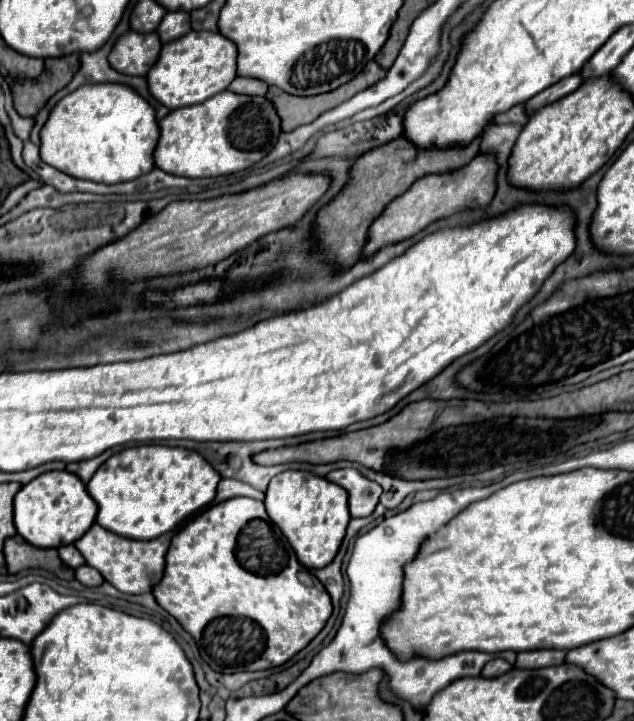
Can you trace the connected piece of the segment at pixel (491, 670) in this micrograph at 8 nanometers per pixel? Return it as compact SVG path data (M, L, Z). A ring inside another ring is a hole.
M495 658L495 660L491 660L491 662L487 662L487 664L483 666L481 676L483 676L483 678L497 678L497 676L509 672L509 670L511 670L511 664L509 664L509 662L505 662L503 658Z

